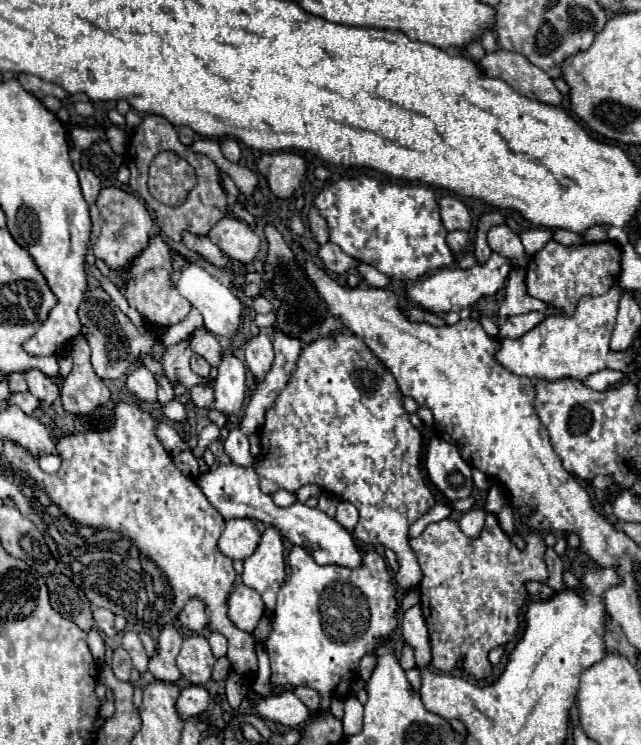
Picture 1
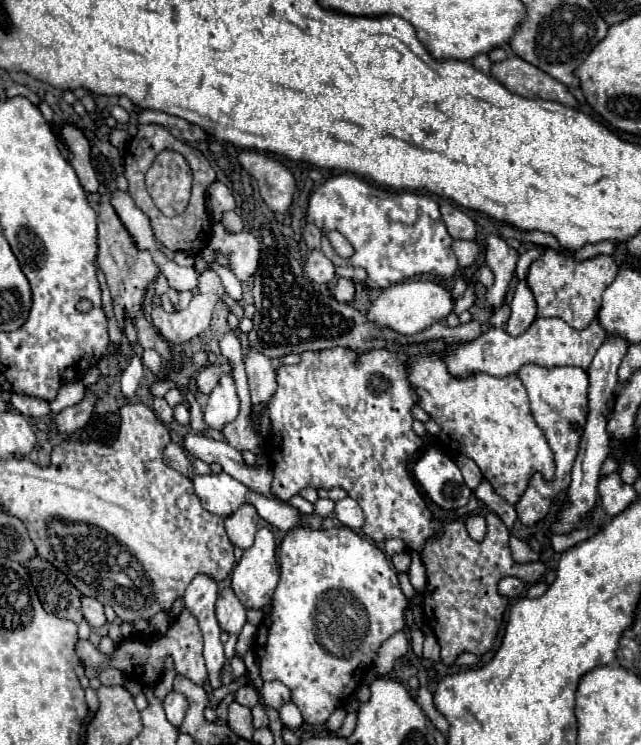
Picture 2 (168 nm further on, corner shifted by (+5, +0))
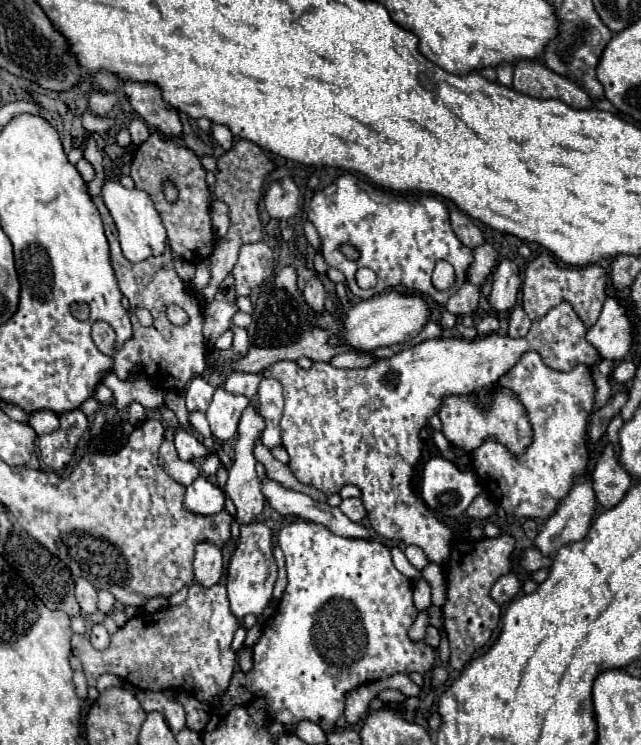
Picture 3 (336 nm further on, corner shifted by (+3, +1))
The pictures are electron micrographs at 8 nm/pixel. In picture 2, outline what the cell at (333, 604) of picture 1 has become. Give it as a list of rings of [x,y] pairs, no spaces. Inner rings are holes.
[[[297,527],[289,531],[281,543],[279,563],[281,579],[271,601],[271,613],[259,625],[255,639],[257,663],[263,681],[275,679],[291,689],[291,701],[301,709],[305,723],[323,725],[335,709],[351,699],[381,643],[387,641],[389,635],[405,629],[405,609],[409,601],[401,593],[397,571],[387,563],[385,553],[349,527],[319,531]]]

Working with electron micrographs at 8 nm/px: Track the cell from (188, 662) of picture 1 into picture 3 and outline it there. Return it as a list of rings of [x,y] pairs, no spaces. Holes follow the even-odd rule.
[[[191,584],[189,586],[189,596],[185,602],[179,606],[167,606],[161,608],[153,614],[139,614],[133,620],[127,620],[113,636],[111,644],[107,650],[95,650],[95,648],[81,648],[81,634],[75,634],[71,640],[73,654],[81,660],[83,672],[87,676],[89,686],[95,686],[97,678],[101,674],[115,674],[129,684],[133,684],[139,690],[169,690],[169,688],[179,688],[197,698],[199,702],[207,704],[215,696],[221,696],[235,672],[235,652],[231,650],[231,640],[235,630],[239,628],[239,620],[231,614],[229,610],[229,600],[227,600],[227,590],[223,584],[213,584],[209,588],[201,584]]]

